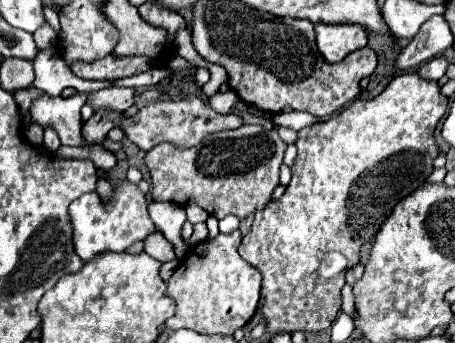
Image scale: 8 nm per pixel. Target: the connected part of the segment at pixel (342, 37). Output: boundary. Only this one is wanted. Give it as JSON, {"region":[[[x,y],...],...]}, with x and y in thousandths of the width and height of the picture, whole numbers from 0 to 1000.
{"region":[[[697,70],[692,99],[697,140],[723,187],[745,181],[767,152],[807,134],[807,93],[785,70]]]}

